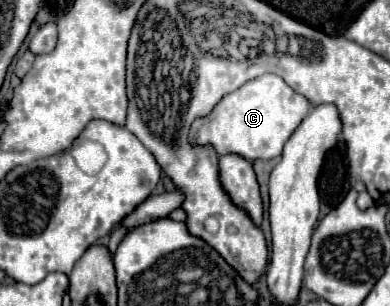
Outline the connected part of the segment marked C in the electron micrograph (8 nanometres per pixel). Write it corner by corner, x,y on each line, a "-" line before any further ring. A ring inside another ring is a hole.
261,75
247,81
237,91
225,95
217,107
191,125
189,141
193,145
211,143
219,155
237,153
245,159
275,159
281,155
285,141
309,113
311,103
305,95
293,91
279,75

